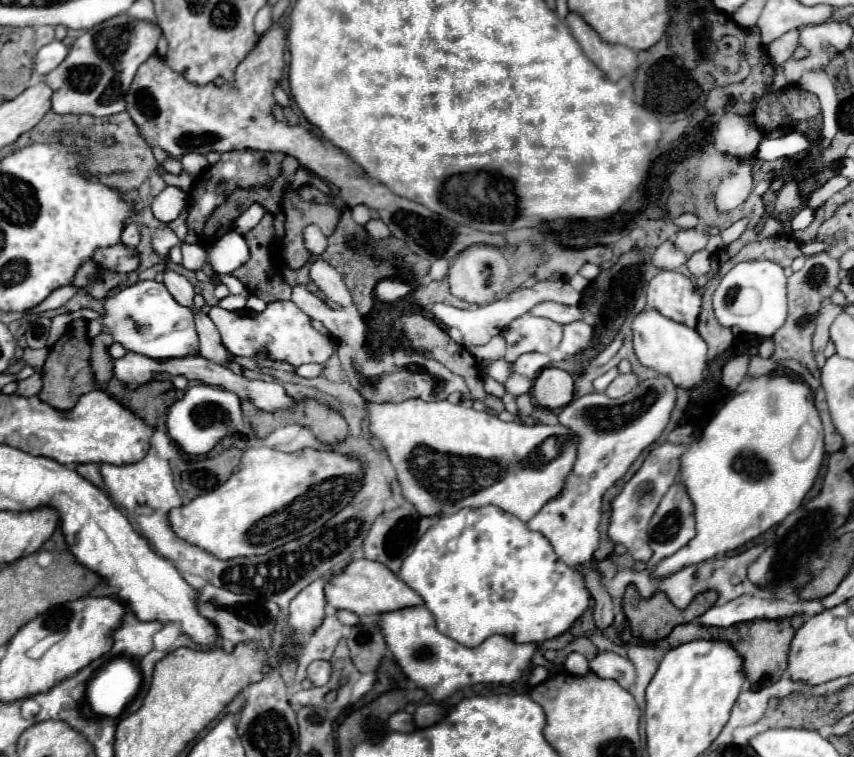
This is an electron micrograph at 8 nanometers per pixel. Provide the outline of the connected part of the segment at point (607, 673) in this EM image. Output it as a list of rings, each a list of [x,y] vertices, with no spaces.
[[[600,653],[596,659],[590,661],[590,669],[602,679],[618,681],[624,689],[630,689],[636,679],[634,663],[616,653]]]

